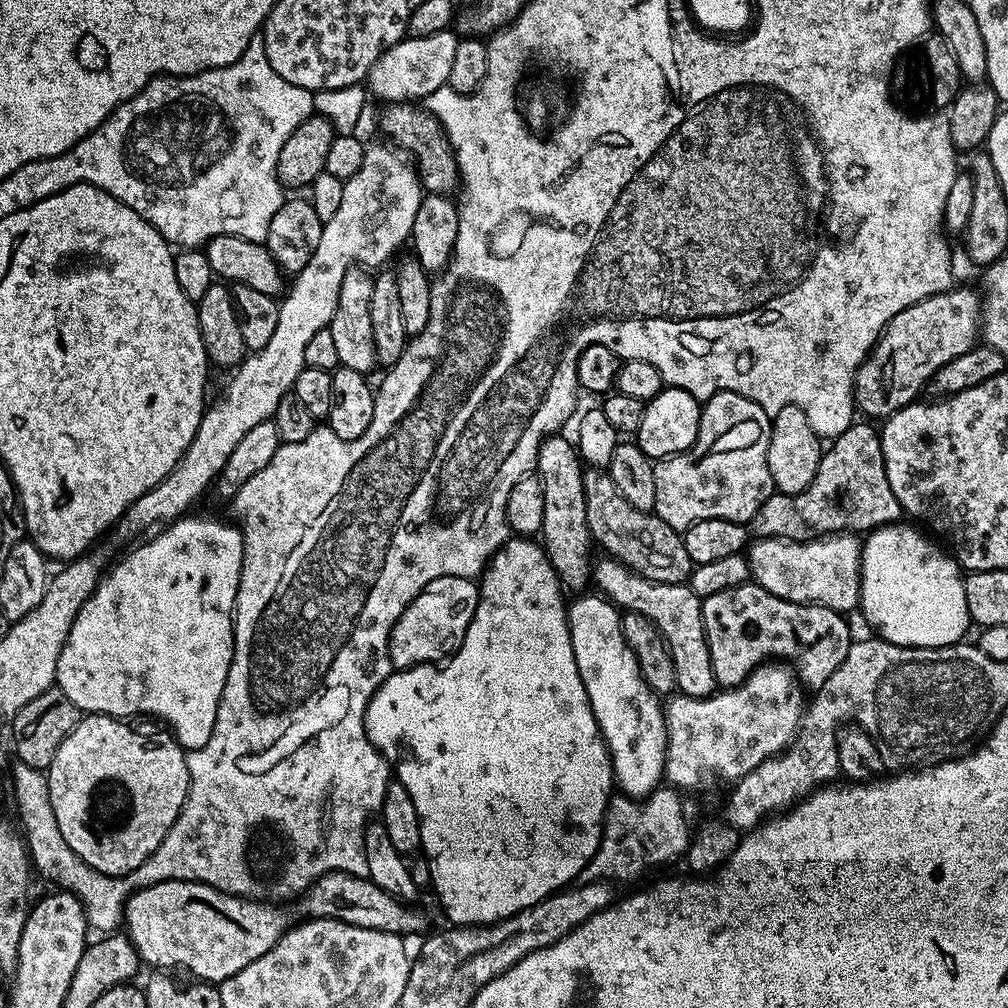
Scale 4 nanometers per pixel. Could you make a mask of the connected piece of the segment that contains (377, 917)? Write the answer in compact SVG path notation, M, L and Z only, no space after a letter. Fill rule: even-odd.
M328 872L325 876L319 876L304 893L302 903L305 917L341 920L350 926L379 932L409 934L408 932L422 931L428 924L427 918L418 909L412 908L416 906L386 894L386 890L379 888L372 880L363 876L352 876L348 872Z

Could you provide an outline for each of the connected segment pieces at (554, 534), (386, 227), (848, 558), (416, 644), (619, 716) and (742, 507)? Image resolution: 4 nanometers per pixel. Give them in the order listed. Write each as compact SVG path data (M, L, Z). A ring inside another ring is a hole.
M564 434L546 436L536 456L535 471L544 483L544 513L540 532L542 547L548 560L556 568L556 575L565 589L584 590L594 576L594 541L586 518L586 490L582 486L585 465L577 445Z
M369 143L358 174L344 181L338 211L334 218L324 221L322 238L318 238L310 262L295 273L293 280L296 281L293 284L291 281L286 295L279 301L278 323L270 342L266 342L262 350L248 352L235 369L236 377L225 386L216 404L205 407L194 442L186 446L186 454L182 454L178 466L174 466L174 470L154 486L154 490L142 494L138 502L124 511L118 521L122 535L143 537L179 520L207 488L209 491L215 485L216 477L222 466L226 466L226 458L234 446L238 446L238 442L242 442L244 435L258 426L258 422L273 419L278 402L292 392L298 374L302 374L306 366L306 345L318 330L328 327L334 318L334 310L338 310L338 292L342 290L346 273L357 266L379 269L384 266L379 264L386 263L403 244L405 247L409 243L422 185L413 161L403 151L384 144Z
M842 532L818 540L779 540L769 536L755 543L746 552L748 570L751 579L770 594L795 604L820 604L841 614L848 614L859 605L862 553L859 535Z
M457 576L434 578L434 582L427 584L422 594L418 594L418 598L402 610L398 622L394 622L394 630L390 630L388 653L393 669L403 670L416 664L435 665L447 661L464 641L466 630L476 616L478 601L480 593L472 580Z
M588 594L577 595L580 597L567 605L574 662L578 662L582 686L586 686L594 718L612 755L615 787L623 795L645 798L661 787L665 779L668 749L665 705L658 693L644 680L638 658L626 642L621 609L603 595L584 595Z
M715 392L703 401L694 446L654 463L654 509L677 532L710 518L750 522L773 494L768 447L772 422L766 410L737 392Z

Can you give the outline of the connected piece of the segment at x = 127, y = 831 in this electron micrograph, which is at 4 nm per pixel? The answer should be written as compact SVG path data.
M81 715L74 730L70 730L70 734L66 734L62 746L58 746L58 754L54 754L50 766L46 769L50 786L50 806L54 806L54 819L58 821L58 830L62 834L62 838L66 838L66 846L70 846L70 850L74 854L78 854L78 858L82 858L82 862L86 862L106 878L112 878L112 876L123 878L127 872L138 870L138 866L142 866L142 862L146 862L146 858L150 858L150 854L154 854L154 850L158 850L158 846L166 838L170 826L174 826L178 814L184 808L188 793L188 757L176 737L167 731L142 734L126 724L129 723L115 716Z

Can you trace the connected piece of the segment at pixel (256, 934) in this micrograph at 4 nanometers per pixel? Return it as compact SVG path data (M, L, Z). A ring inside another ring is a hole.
M163 880L154 886L137 889L126 904L126 934L140 956L152 970L172 970L177 964L189 972L189 977L200 982L220 985L226 978L238 974L254 958L262 958L273 948L290 927L283 907L263 900L250 900L246 896L231 896L209 884L193 880Z

